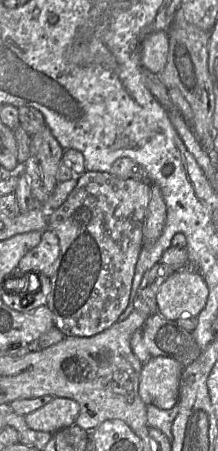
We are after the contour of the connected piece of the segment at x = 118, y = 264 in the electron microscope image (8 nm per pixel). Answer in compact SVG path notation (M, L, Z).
M86 171L65 202L49 213L48 229L53 231L60 246L59 257L50 277L51 291L47 306L54 316L55 326L65 336L91 337L118 321L126 309L135 273L143 248L142 227L150 200L150 182L120 179L107 172Z

